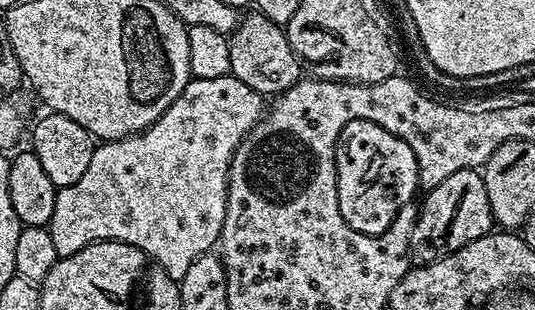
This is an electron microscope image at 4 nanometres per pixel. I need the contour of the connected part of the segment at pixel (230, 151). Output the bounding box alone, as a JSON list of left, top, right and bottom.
[47,73,266,280]

